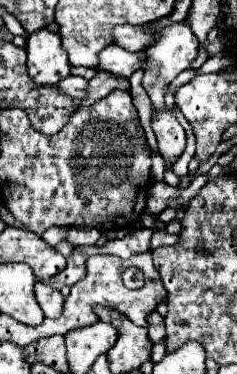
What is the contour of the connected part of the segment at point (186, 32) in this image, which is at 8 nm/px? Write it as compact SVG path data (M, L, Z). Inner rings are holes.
M174 23L174 25L170 25L170 27L164 27L164 29L158 33L154 45L146 47L146 57L148 57L148 61L146 61L142 85L144 85L146 93L148 93L150 99L152 99L152 105L164 107L164 93L166 93L170 81L172 81L180 71L188 69L188 67L192 65L192 61L198 57L198 39L196 39L196 35L192 33L192 29L188 27L188 23Z

